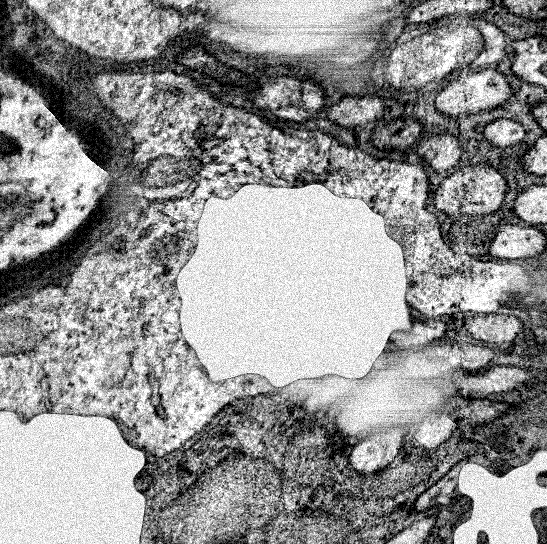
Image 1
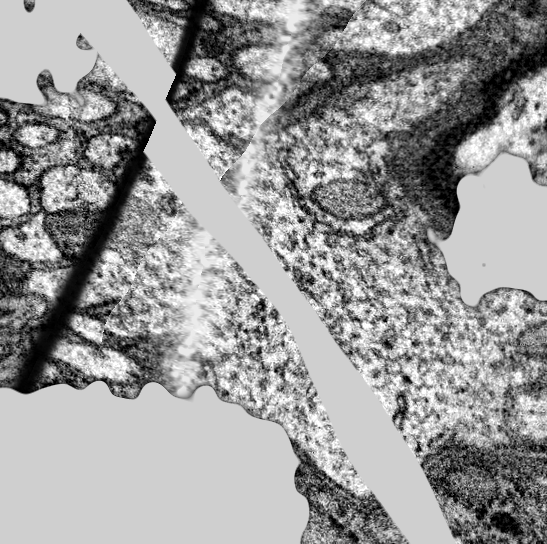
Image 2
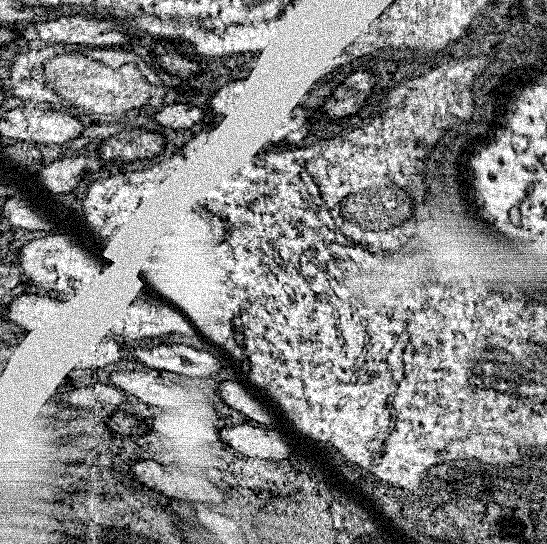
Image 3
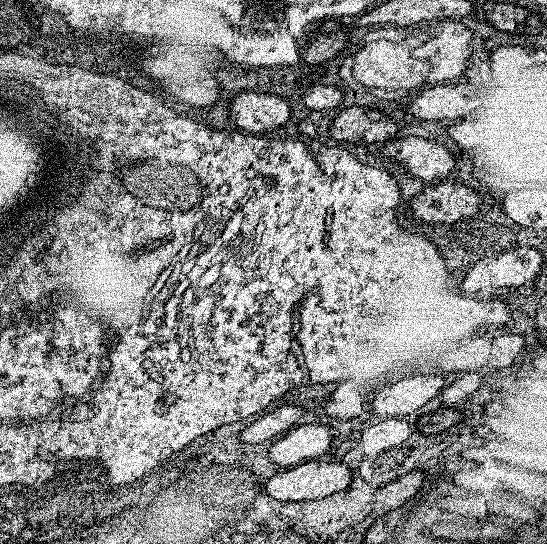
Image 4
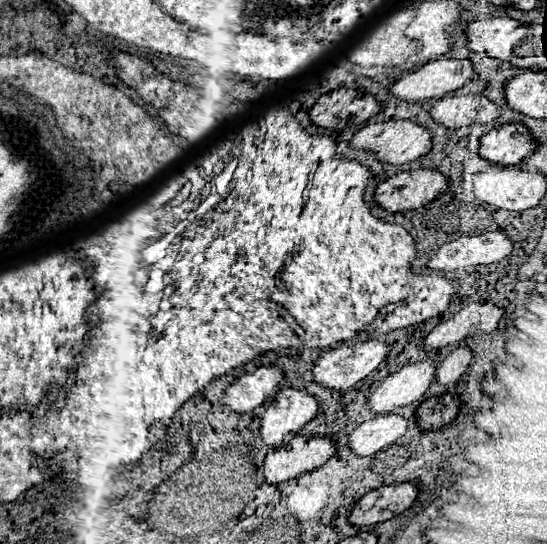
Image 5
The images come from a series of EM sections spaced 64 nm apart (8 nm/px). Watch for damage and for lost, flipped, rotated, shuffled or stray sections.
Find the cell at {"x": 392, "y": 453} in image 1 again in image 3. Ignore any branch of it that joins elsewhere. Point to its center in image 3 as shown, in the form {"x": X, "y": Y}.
{"x": 249, "y": 440}

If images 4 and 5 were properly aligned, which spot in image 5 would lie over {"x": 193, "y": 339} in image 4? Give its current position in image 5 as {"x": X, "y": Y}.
{"x": 175, "y": 280}

